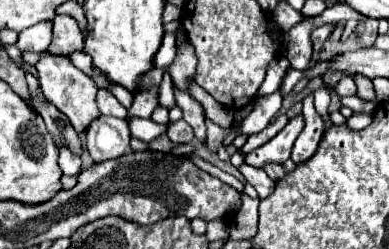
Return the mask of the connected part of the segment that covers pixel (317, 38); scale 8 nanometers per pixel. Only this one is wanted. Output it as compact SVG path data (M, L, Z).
M323 24L319 28L315 28L311 32L311 42L313 42L313 54L311 54L311 62L319 62L319 52L323 48L323 42L327 40L327 36L333 32L335 24Z

